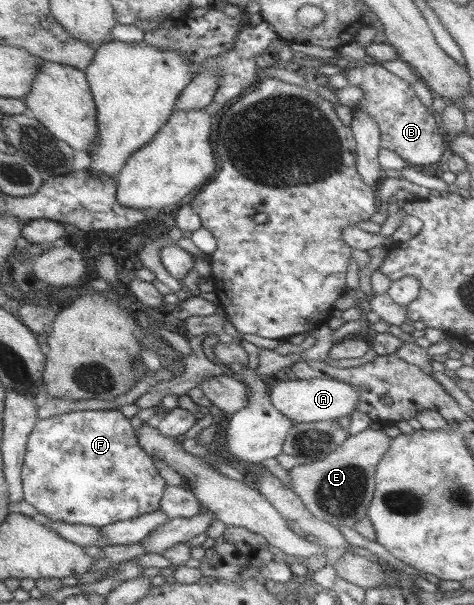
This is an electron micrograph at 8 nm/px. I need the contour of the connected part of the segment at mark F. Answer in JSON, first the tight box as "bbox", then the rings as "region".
{"bbox":[21,409,165,528],"region":[[[119,409],[77,410],[34,423],[26,443],[21,479],[24,500],[51,521],[89,525],[101,528],[117,521],[125,521],[159,509],[165,490],[165,479],[154,465],[154,458],[138,443],[130,419]]]}

